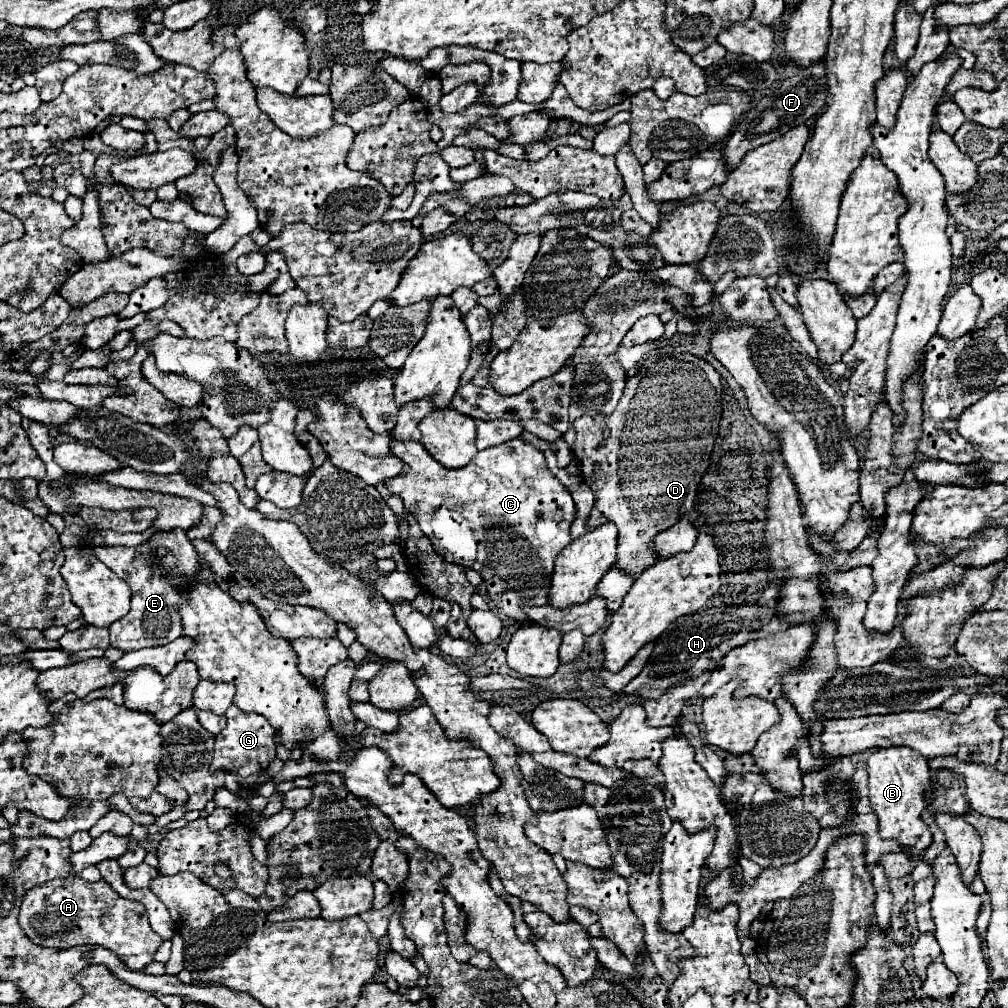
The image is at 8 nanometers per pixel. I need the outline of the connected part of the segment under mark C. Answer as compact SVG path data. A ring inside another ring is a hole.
M514 438L496 448L482 450L474 456L474 460L456 470L442 468L432 456L428 456L426 448L418 440L392 440L390 442L392 456L400 458L408 464L408 472L386 480L386 488L390 494L402 498L404 508L416 516L420 530L430 538L434 550L448 562L454 562L464 568L478 570L484 578L486 592L490 600L510 618L524 622L520 606L544 606L548 604L548 582L552 578L554 568L554 552L566 548L572 542L570 526L574 522L576 506L572 502L570 492L556 480L556 476L546 466L544 452L534 444Z

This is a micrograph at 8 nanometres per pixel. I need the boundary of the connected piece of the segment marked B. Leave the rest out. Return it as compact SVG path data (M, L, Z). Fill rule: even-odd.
M882 748L868 756L868 776L870 808L878 816L880 836L898 840L900 848L906 850L910 858L922 856L932 844L932 832L922 820L922 812L932 800L932 772L926 758L910 748Z

